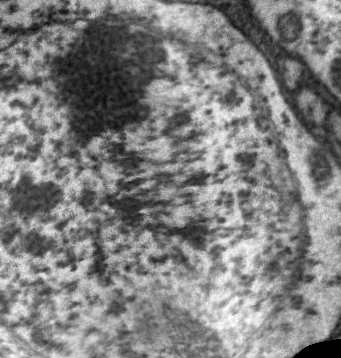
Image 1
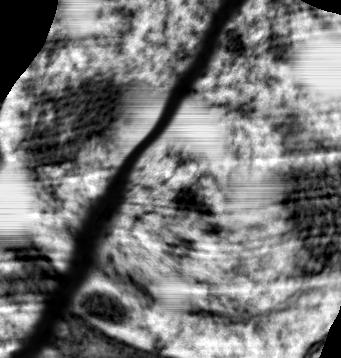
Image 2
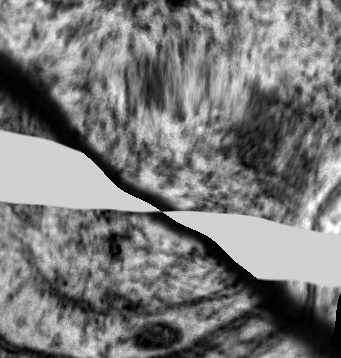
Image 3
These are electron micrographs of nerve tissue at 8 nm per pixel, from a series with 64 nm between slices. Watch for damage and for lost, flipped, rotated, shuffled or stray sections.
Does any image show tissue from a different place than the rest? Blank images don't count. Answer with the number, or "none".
none

